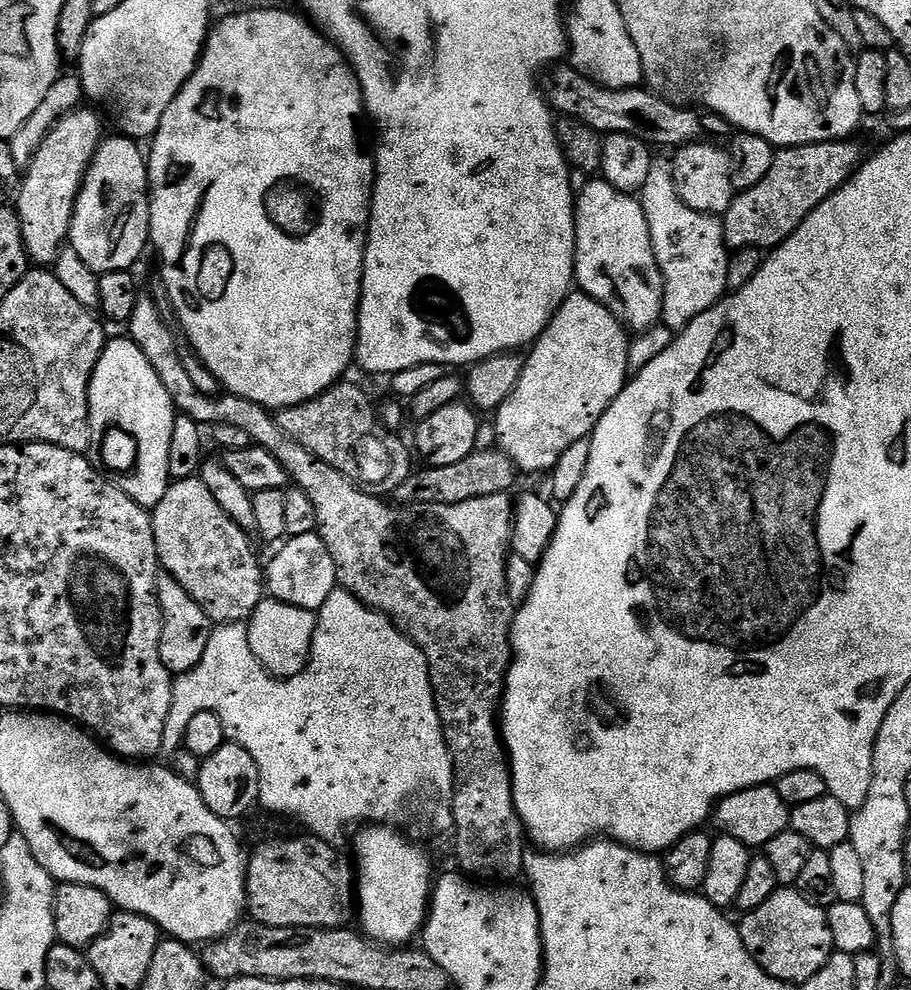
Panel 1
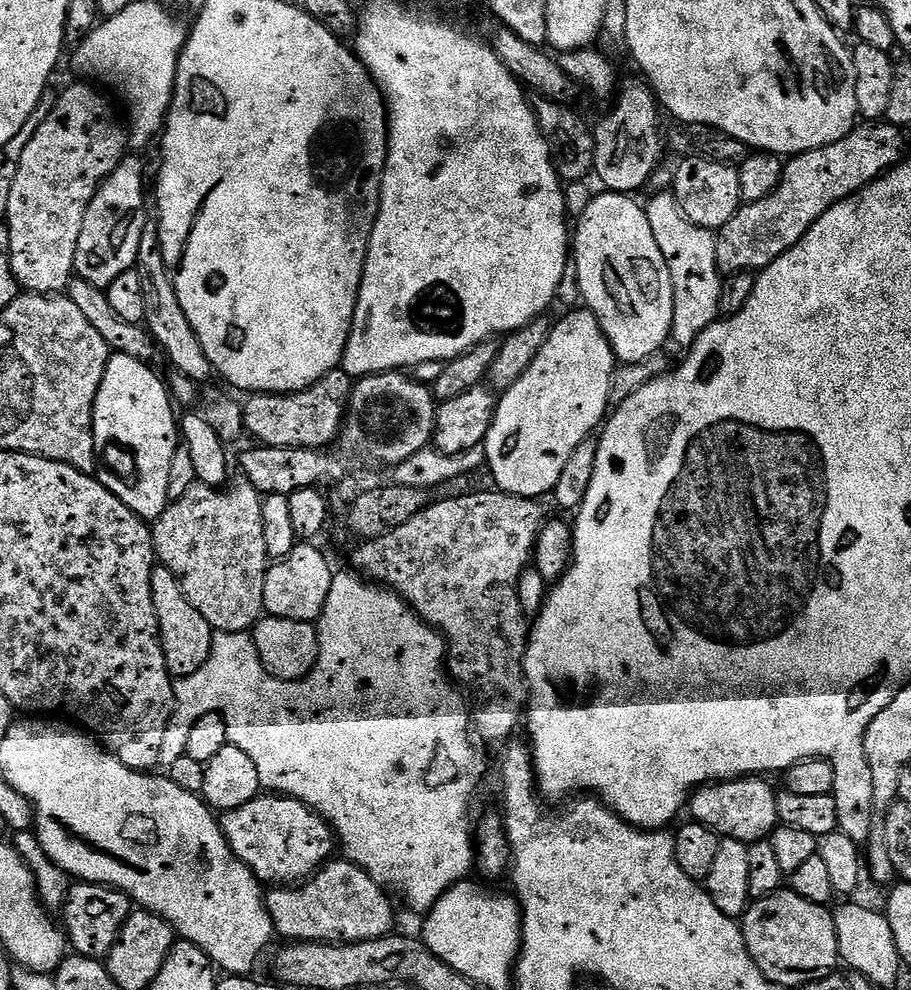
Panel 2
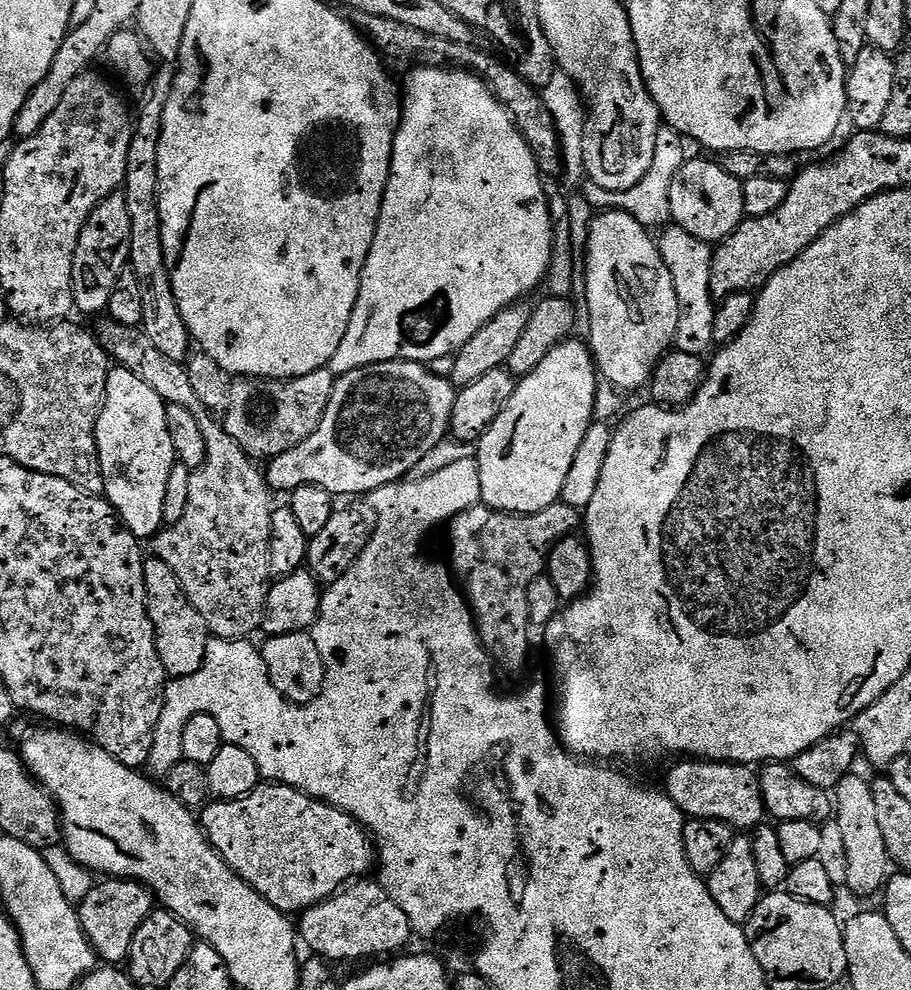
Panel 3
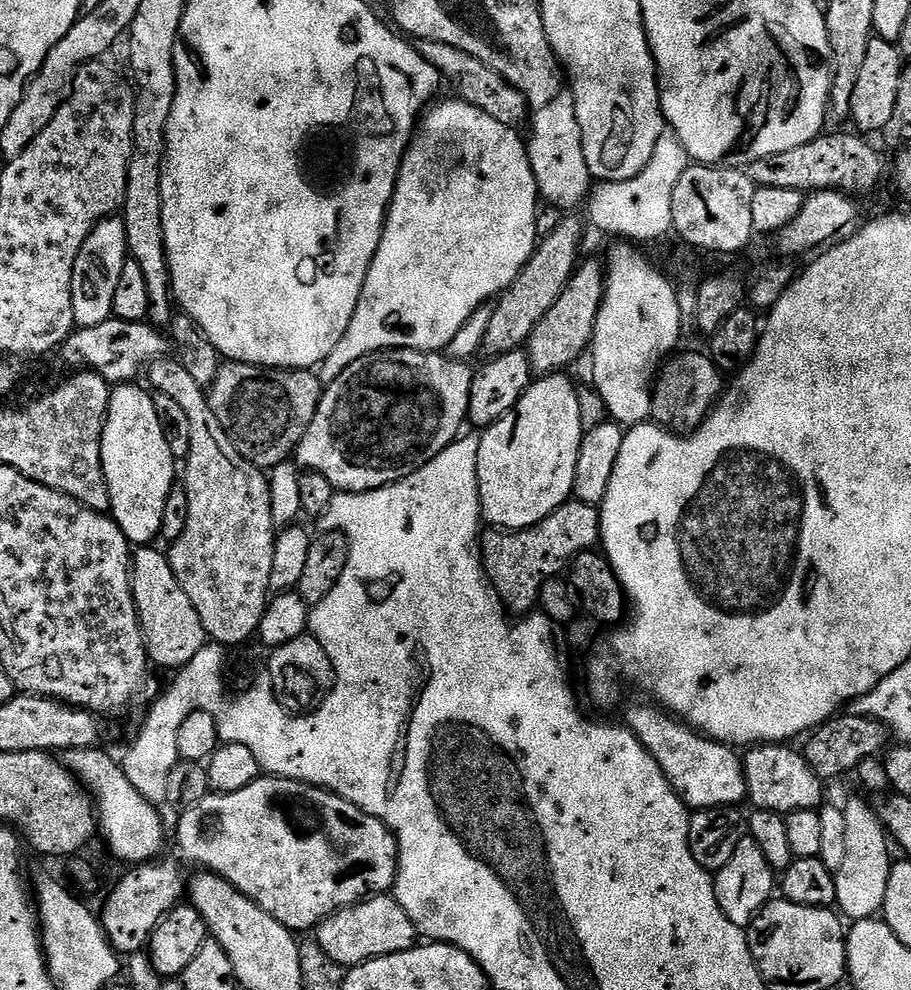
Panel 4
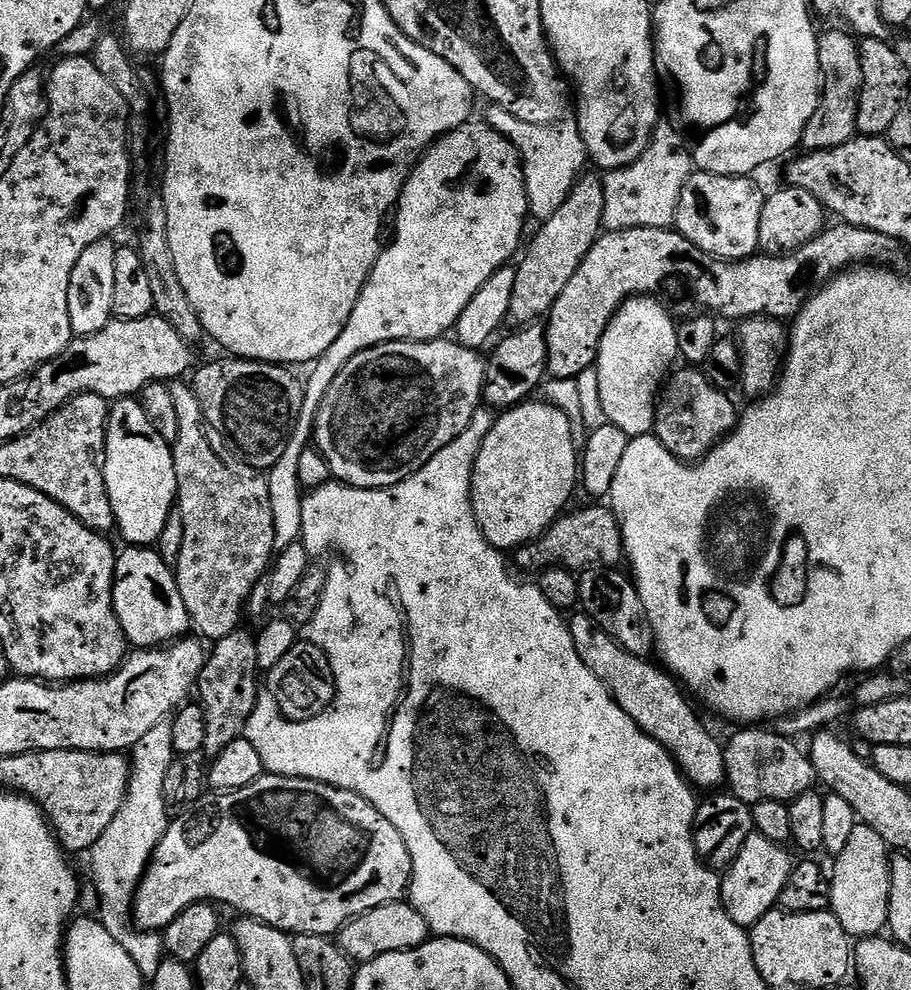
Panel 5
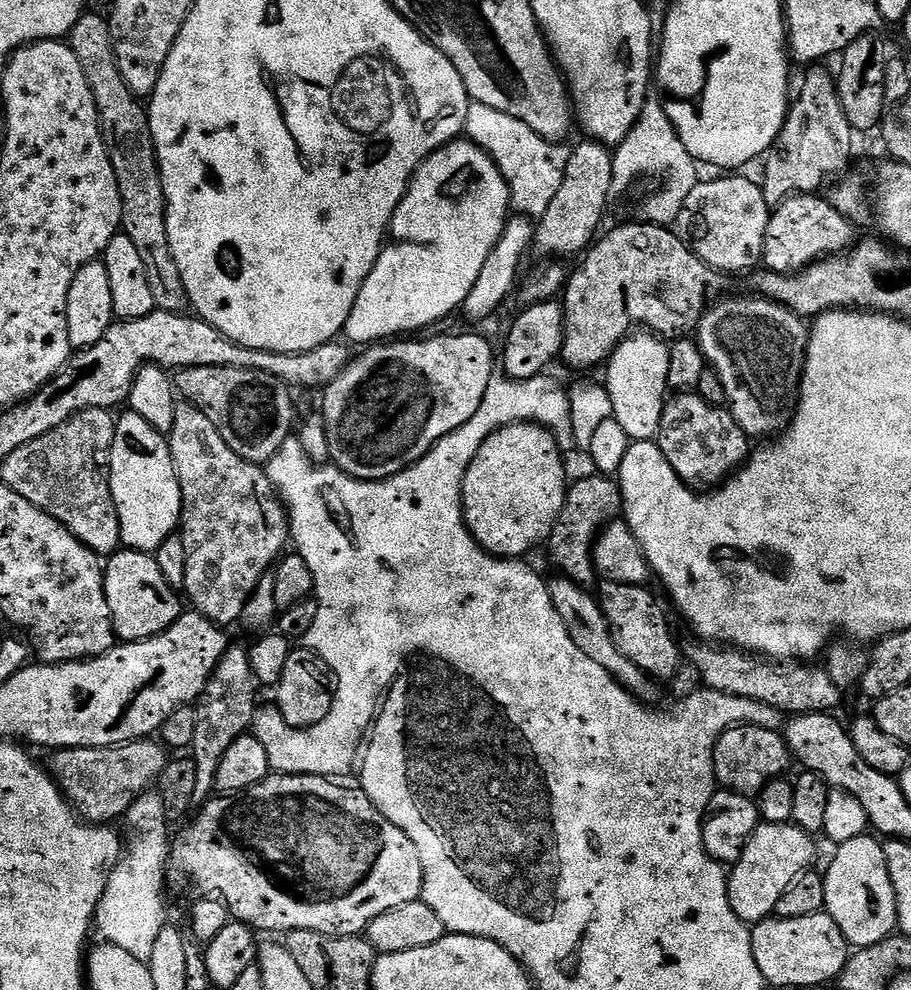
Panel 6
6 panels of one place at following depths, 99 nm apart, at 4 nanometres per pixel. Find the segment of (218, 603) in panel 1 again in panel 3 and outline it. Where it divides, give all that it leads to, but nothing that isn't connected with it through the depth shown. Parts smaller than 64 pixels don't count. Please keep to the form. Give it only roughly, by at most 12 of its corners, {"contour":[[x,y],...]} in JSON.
{"contour":[[227,435],[151,541],[218,640],[261,631],[265,473]]}

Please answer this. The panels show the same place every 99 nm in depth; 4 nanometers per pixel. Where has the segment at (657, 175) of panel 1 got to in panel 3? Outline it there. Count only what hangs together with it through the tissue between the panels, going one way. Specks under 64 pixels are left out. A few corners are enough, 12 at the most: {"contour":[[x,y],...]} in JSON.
{"contour":[[675,226],[660,253],[678,294],[675,351],[714,348],[713,245]]}

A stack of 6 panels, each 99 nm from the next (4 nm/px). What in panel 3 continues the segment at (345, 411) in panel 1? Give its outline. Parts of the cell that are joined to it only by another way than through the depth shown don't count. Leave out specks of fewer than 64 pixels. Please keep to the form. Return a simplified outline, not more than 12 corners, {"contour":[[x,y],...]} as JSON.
{"contour":[[331,367],[233,379],[228,439],[264,462],[318,430]]}

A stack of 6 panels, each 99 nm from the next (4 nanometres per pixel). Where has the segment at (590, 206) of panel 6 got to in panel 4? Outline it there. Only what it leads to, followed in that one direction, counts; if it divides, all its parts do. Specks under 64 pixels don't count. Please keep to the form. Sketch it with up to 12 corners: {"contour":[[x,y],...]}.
{"contour":[[558,221],[491,305],[482,347],[521,351],[566,290],[586,224]]}

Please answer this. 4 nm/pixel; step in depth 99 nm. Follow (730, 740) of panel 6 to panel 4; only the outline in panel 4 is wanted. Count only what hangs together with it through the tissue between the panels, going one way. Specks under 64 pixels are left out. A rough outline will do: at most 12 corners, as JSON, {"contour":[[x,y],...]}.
{"contour":[[787,743],[743,753],[747,803],[787,814],[825,803],[803,751]]}

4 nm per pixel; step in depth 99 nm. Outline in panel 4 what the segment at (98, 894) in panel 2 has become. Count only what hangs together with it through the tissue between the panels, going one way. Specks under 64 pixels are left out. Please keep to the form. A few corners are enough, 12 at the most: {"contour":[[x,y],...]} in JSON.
{"contour":[[168,860],[127,869],[99,909],[112,948],[143,953],[181,903],[186,875]]}

